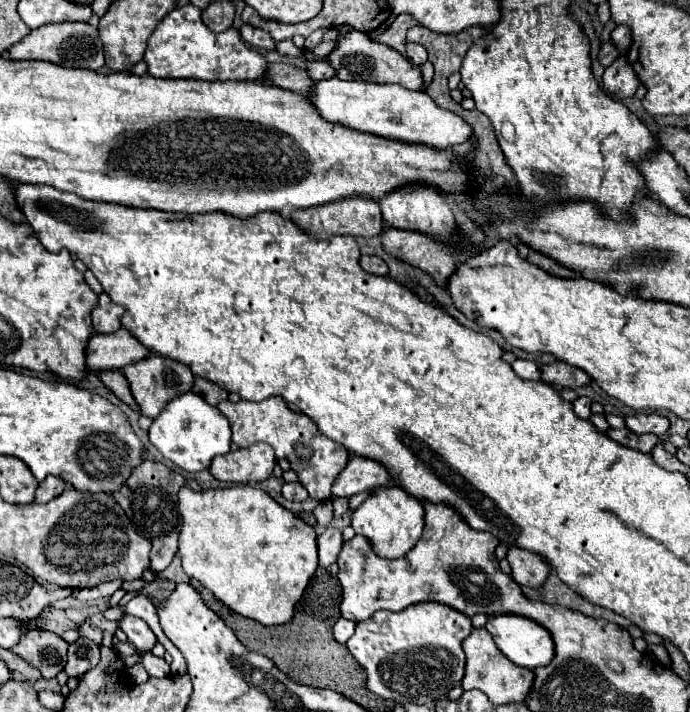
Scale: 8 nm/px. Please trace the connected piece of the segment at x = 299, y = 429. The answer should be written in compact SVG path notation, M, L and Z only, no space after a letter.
M226 400L226 402L218 404L218 410L228 418L230 430L232 430L232 442L236 446L246 448L246 446L250 446L254 442L266 442L266 444L270 444L274 448L274 452L276 452L276 458L286 458L290 462L292 470L300 476L300 484L308 490L310 498L320 500L320 502L324 502L324 500L330 498L330 488L334 484L334 476L348 464L350 452L346 452L346 448L342 448L342 444L338 444L338 442L322 436L320 430L318 430L318 426L314 424L314 420L310 416L292 412L284 404L284 400L264 400L264 402L246 402L246 400L240 400L236 404L232 404L232 402Z

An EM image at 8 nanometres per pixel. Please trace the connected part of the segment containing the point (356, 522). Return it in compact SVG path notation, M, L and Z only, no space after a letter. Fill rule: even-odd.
M380 488L370 500L364 500L352 514L352 528L370 540L372 550L380 558L400 558L414 548L424 528L424 504L406 496L402 488Z

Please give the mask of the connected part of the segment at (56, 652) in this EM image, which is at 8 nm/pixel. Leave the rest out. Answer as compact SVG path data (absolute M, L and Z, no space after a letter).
M28 632L10 648L16 656L40 670L44 678L54 678L66 664L68 644L54 632Z

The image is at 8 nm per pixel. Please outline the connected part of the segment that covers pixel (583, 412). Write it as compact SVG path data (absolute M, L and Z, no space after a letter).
M586 396L577 398L576 402L574 402L574 412L576 412L576 416L586 420L590 416L590 398L586 398Z

